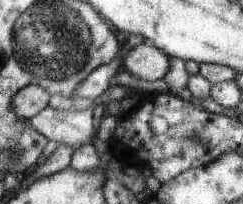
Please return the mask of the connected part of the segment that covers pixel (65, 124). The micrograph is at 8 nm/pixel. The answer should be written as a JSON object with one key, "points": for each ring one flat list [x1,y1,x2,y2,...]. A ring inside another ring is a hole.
{"points":[[48,105,33,118,28,118,27,124,47,140,58,143,79,147,97,141,93,108,71,111,54,109]]}

